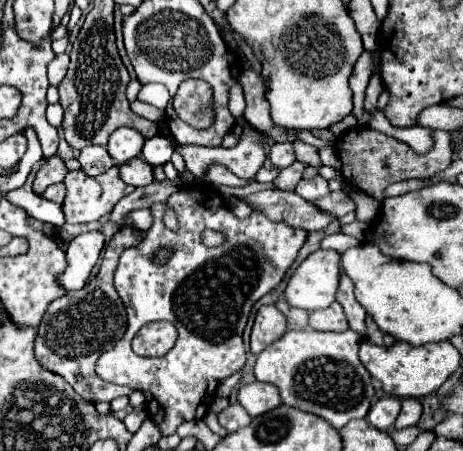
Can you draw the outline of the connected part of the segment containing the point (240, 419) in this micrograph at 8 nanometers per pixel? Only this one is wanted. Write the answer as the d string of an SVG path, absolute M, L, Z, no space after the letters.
M235 403L235 405L229 405L225 411L219 413L219 423L229 433L233 433L233 431L237 431L241 427L247 427L251 423L251 417L249 417L249 413L239 403Z

